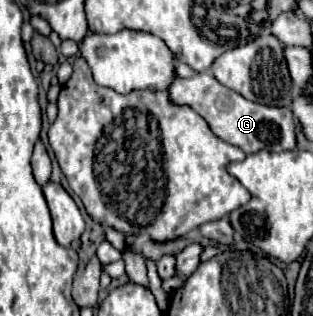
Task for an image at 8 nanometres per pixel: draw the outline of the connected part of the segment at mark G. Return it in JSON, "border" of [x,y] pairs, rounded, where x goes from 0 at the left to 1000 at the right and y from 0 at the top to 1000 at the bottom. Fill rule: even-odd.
{"border":[[[633,231],[607,250],[562,250],[543,269],[543,313],[569,332],[607,332],[633,364],[645,364],[684,427],[703,440],[760,459],[780,484],[824,484],[837,472],[856,478],[933,478],[946,472],[946,383],[920,339],[856,339],[812,320],[780,313],[754,288],[703,269],[684,237]]]}

